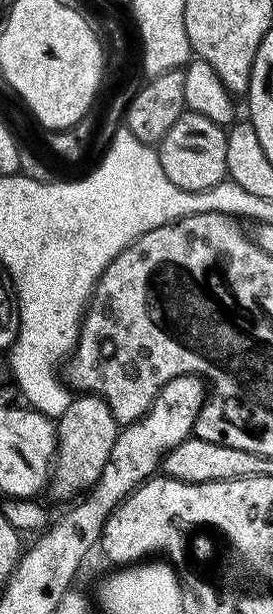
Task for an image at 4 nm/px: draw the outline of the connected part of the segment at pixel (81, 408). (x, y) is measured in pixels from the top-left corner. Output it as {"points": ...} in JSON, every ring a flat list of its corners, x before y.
{"points":[[76,395,69,410,65,410,65,414,57,417,57,447,49,492,59,500,71,502,79,496,78,492,86,493,94,486,101,478,101,472,109,459,109,454,112,453,120,429,121,425,113,418,113,410,109,410,102,396]]}

